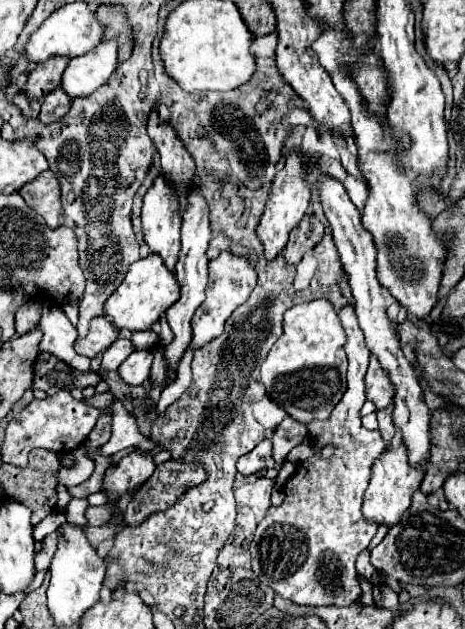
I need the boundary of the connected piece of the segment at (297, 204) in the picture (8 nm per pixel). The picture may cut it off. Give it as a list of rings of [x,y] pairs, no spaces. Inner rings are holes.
[[[302,149],[290,151],[286,155],[284,169],[278,171],[278,175],[274,179],[272,191],[268,195],[266,211],[264,211],[264,215],[260,219],[260,225],[258,225],[258,237],[264,243],[266,259],[274,259],[284,249],[290,231],[294,229],[294,225],[298,225],[298,219],[302,219],[302,215],[306,213],[308,203],[310,203],[310,185],[306,183],[306,167],[316,165],[316,163],[318,163],[318,157],[308,155]]]

